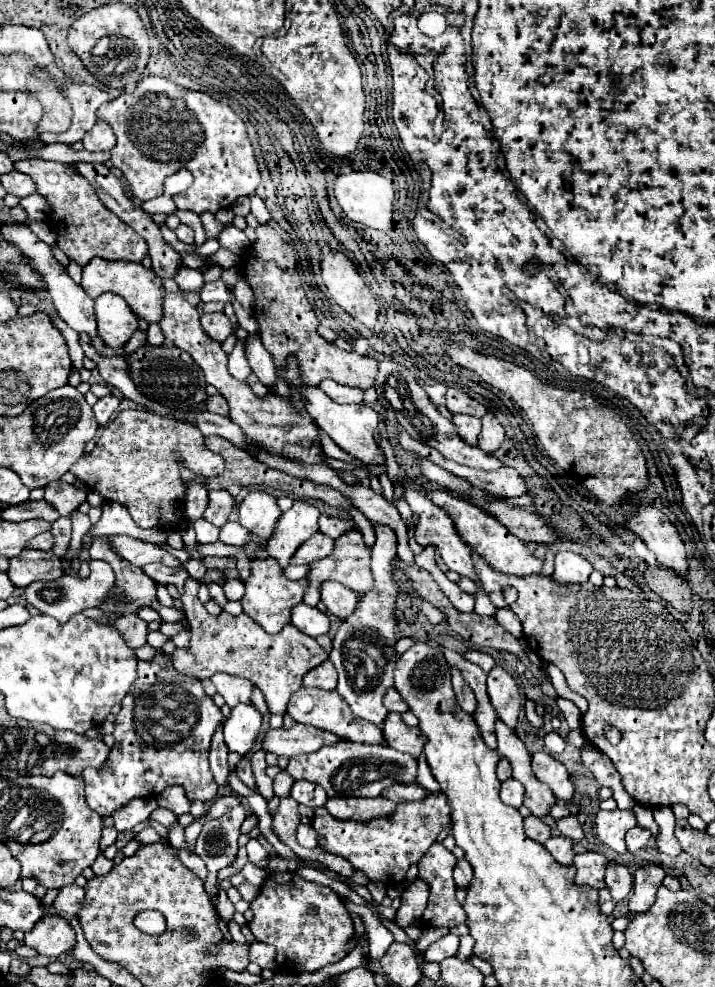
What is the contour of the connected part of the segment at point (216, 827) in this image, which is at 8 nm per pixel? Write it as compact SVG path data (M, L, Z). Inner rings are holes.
M235 806L229 812L225 812L221 818L205 822L195 852L203 858L209 874L205 878L205 890L209 896L215 894L215 874L229 866L237 856L237 838L241 836L239 826L247 818L243 806Z

